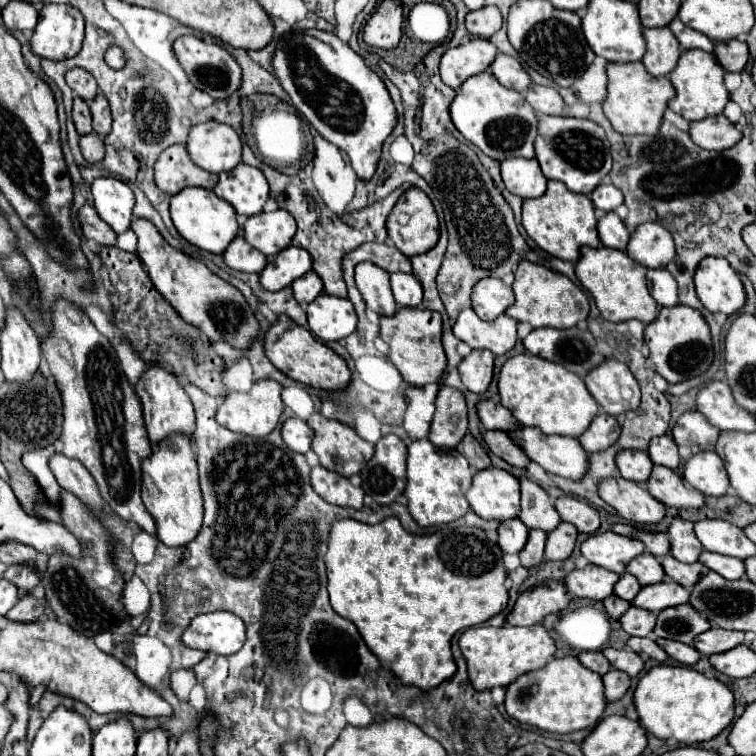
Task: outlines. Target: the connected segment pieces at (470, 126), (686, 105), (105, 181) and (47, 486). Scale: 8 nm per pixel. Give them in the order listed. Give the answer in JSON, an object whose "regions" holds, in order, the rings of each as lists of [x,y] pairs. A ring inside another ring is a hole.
{"regions":[[[[489,72],[467,78],[451,102],[451,118],[455,128],[475,144],[483,154],[503,160],[509,156],[533,158],[533,140],[537,136],[535,110],[525,102],[523,94],[501,86]]],[[[685,50],[669,74],[669,80],[677,92],[675,98],[669,100],[669,108],[687,120],[703,120],[707,116],[721,114],[729,100],[729,92],[723,84],[723,74],[725,70],[715,60],[715,54],[703,50]]],[[[97,178],[91,184],[93,204],[103,222],[107,222],[115,234],[123,234],[131,228],[135,196],[131,188],[117,178]]],[[[47,446],[47,448],[41,448],[41,450],[24,454],[22,462],[25,468],[37,478],[49,501],[56,503],[60,500],[61,487],[55,476],[53,476],[49,464],[47,464],[47,460],[53,454],[55,454],[55,448]]]]}

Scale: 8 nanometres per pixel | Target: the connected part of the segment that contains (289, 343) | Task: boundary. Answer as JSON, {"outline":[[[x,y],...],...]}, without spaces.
{"outline":[[[279,316],[275,320],[275,324],[267,330],[265,354],[273,362],[273,366],[277,366],[283,374],[287,374],[289,378],[293,378],[301,384],[307,384],[307,386],[313,386],[319,390],[339,390],[339,388],[347,388],[347,384],[351,384],[351,370],[349,370],[347,362],[337,352],[333,352],[329,346],[325,346],[323,342],[313,338],[313,334],[309,330],[297,326],[287,316]]]}

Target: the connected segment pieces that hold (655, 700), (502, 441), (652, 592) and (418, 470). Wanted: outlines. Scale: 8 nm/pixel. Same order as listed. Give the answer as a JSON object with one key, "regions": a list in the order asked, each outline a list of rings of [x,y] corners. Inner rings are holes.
{"regions":[[[[659,664],[639,680],[635,690],[635,708],[641,724],[657,738],[675,738],[685,744],[695,744],[715,738],[733,722],[735,698],[717,678],[707,678],[687,666]]],[[[483,430],[481,432],[481,438],[485,440],[487,448],[503,458],[505,462],[509,462],[511,466],[517,466],[517,468],[525,468],[529,464],[529,458],[525,456],[525,452],[505,434],[505,432],[499,432],[499,430]]],[[[669,580],[669,582],[643,586],[641,592],[635,596],[635,600],[631,604],[657,614],[657,612],[661,612],[669,606],[679,606],[679,604],[689,602],[687,596],[691,596],[691,590],[687,590],[681,584],[675,584],[675,582]]],[[[417,440],[409,446],[407,454],[407,486],[405,498],[413,520],[421,528],[449,524],[465,516],[471,508],[465,498],[471,488],[473,472],[467,460],[457,450],[437,450],[429,440]]]]}

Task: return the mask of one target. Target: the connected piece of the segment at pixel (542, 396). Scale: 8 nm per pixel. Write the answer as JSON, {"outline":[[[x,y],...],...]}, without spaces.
{"outline":[[[517,354],[503,364],[499,372],[499,396],[501,404],[511,410],[521,426],[539,426],[543,434],[577,438],[599,412],[597,402],[577,374],[567,372],[567,368],[555,362],[529,354]]]}

